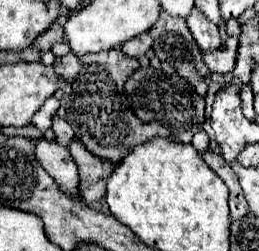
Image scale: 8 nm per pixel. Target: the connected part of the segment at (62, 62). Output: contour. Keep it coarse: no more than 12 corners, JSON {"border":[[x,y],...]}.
{"border":[[121,47],[53,67],[57,115],[93,155],[121,161],[165,137],[133,115],[123,85],[139,69]]}

